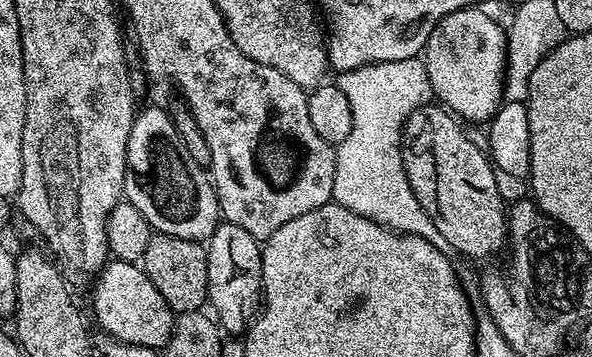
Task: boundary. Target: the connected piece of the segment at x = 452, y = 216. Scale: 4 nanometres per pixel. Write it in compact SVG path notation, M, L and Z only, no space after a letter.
M430 102L413 112L402 127L402 161L412 186L412 194L424 206L428 218L444 234L447 245L462 256L494 256L508 244L508 208L502 205L502 192L498 189L499 173L490 163L489 155L461 128L463 125L447 109Z

